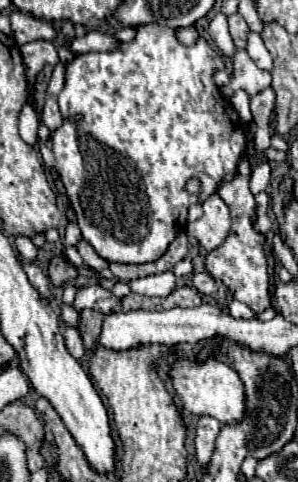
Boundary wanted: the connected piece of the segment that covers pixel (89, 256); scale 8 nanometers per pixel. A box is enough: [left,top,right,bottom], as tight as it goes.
[77,237,107,271]

